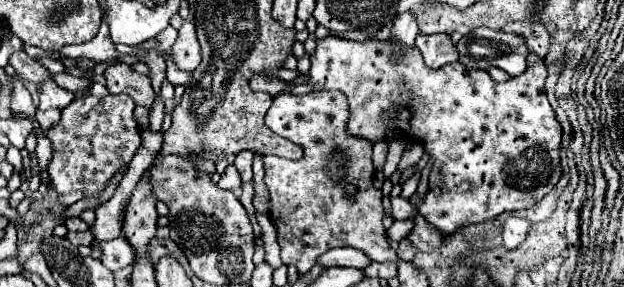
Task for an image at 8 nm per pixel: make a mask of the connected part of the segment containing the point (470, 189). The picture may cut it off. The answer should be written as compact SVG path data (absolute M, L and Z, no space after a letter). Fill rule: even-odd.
M343 37L317 39L317 47L311 53L311 69L305 73L311 89L339 89L349 101L349 135L365 139L369 129L401 127L401 113L407 113L403 123L407 133L415 133L415 139L425 147L431 159L427 177L427 193L419 203L419 215L433 223L443 233L453 233L463 225L481 223L501 215L503 211L517 211L533 207L545 197L561 177L559 145L561 125L547 101L543 83L547 67L541 57L529 53L529 67L519 77L505 83L495 83L487 71L467 69L461 63L449 63L441 69L429 69L423 65L421 53L415 47L407 47L399 41L379 41L369 37L365 41L351 41ZM401 49L401 57L393 59L393 53ZM381 111L397 115L393 123L387 123Z

